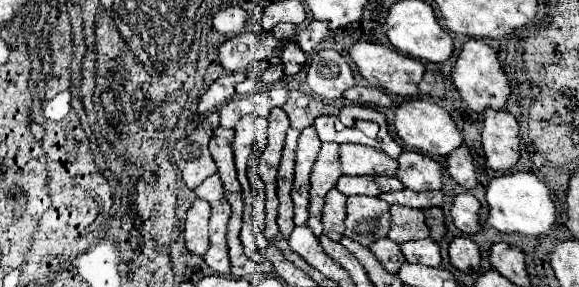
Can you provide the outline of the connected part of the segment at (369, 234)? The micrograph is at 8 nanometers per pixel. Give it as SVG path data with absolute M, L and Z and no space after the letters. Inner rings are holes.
M349 196L347 198L347 218L345 236L369 246L389 232L389 204L373 196Z

